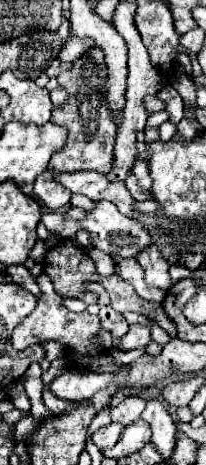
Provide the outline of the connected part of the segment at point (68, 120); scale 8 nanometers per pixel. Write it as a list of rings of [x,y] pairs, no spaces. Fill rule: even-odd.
[[[91,48],[81,56],[69,72],[63,72],[59,78],[59,86],[67,90],[67,100],[61,108],[53,108],[51,120],[55,124],[69,128],[67,144],[61,152],[53,154],[49,160],[49,170],[55,172],[79,172],[93,170],[99,174],[107,174],[113,168],[113,144],[115,144],[115,124],[109,116],[109,108],[105,108],[105,62],[101,48]]]

